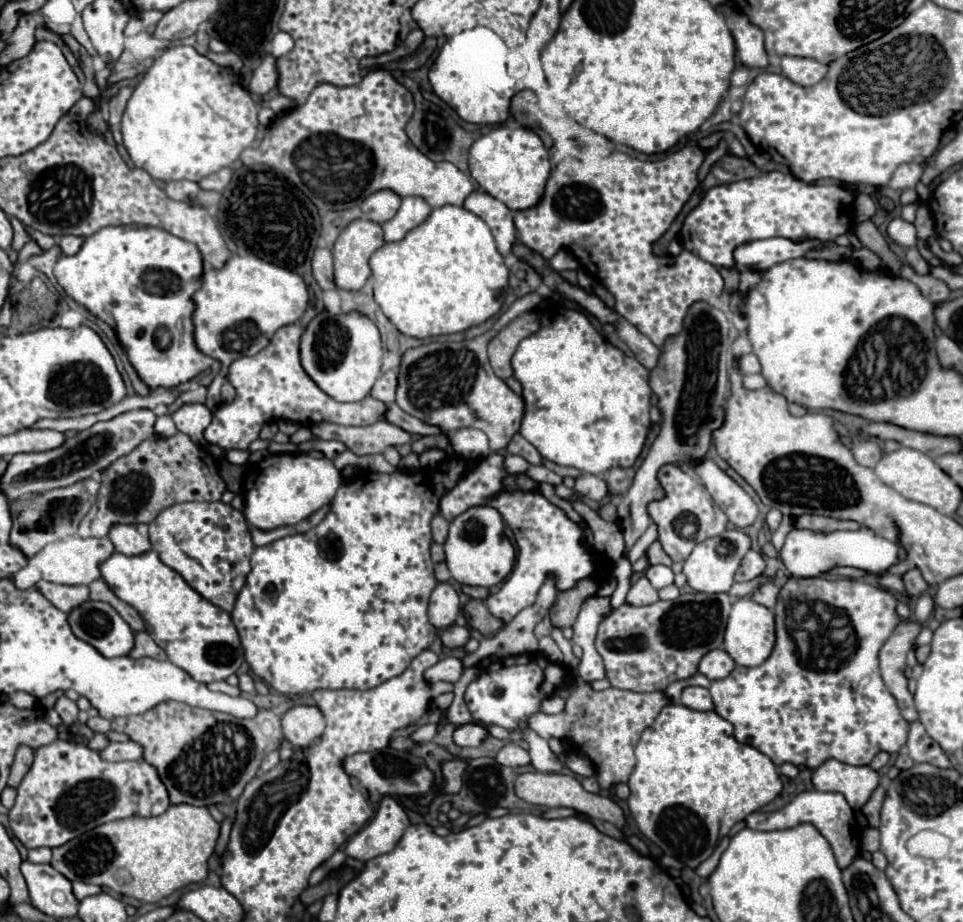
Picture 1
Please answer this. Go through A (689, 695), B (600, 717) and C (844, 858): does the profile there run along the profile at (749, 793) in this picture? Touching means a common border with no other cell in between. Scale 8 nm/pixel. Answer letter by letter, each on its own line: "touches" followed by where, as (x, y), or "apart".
A: touches (694, 709)
B: touches (640, 738)
C: touches (751, 813)

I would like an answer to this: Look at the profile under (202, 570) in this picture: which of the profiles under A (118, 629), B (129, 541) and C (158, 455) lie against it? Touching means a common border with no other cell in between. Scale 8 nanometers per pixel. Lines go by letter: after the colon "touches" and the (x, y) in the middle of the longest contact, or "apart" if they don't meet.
A: apart
B: touches (149, 538)
C: touches (162, 511)

